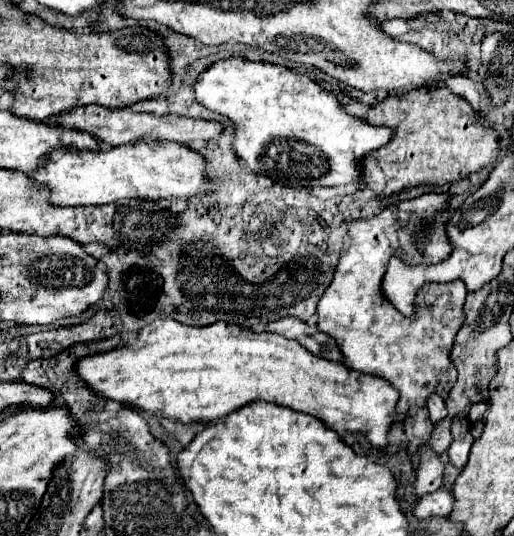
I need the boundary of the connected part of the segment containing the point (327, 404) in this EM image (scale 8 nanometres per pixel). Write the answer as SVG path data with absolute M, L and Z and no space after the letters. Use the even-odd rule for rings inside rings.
M171 318L155 320L139 332L139 338L133 344L123 344L117 350L85 356L83 360L79 360L77 374L103 398L117 400L121 404L129 404L157 416L181 420L183 424L227 416L237 412L245 404L251 404L253 400L265 400L297 412L313 414L337 434L363 432L369 444L377 448L383 448L387 444L387 430L395 420L395 404L399 400L399 392L379 376L363 374L347 368L345 364L317 358L301 344L279 334L257 334L231 322L215 322L211 326L195 328Z

